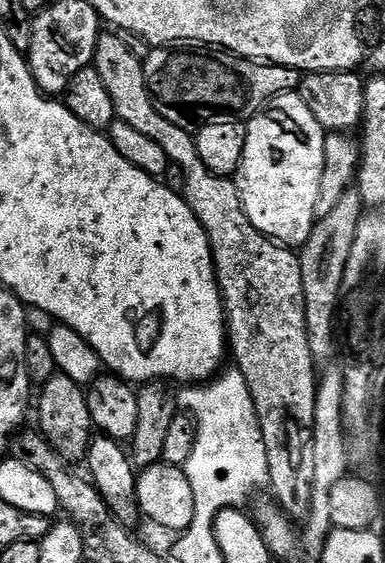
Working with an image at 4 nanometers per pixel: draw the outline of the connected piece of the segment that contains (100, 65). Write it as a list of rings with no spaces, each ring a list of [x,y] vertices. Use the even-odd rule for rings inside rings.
[[[103,32],[97,37],[91,64],[99,72],[107,92],[111,92],[116,121],[131,124],[131,128],[155,140],[185,181],[185,202],[191,212],[195,212],[199,224],[203,224],[203,232],[207,232],[209,247],[213,250],[217,287],[225,304],[227,346],[231,358],[237,361],[234,362],[236,369],[241,371],[243,380],[247,380],[263,432],[272,501],[290,520],[304,520],[309,516],[315,482],[313,429],[319,370],[307,340],[301,259],[290,247],[265,237],[251,224],[236,181],[215,176],[207,164],[199,160],[196,137],[179,128],[179,124],[171,124],[167,116],[159,116],[147,88],[144,61],[128,47],[120,33]]]

